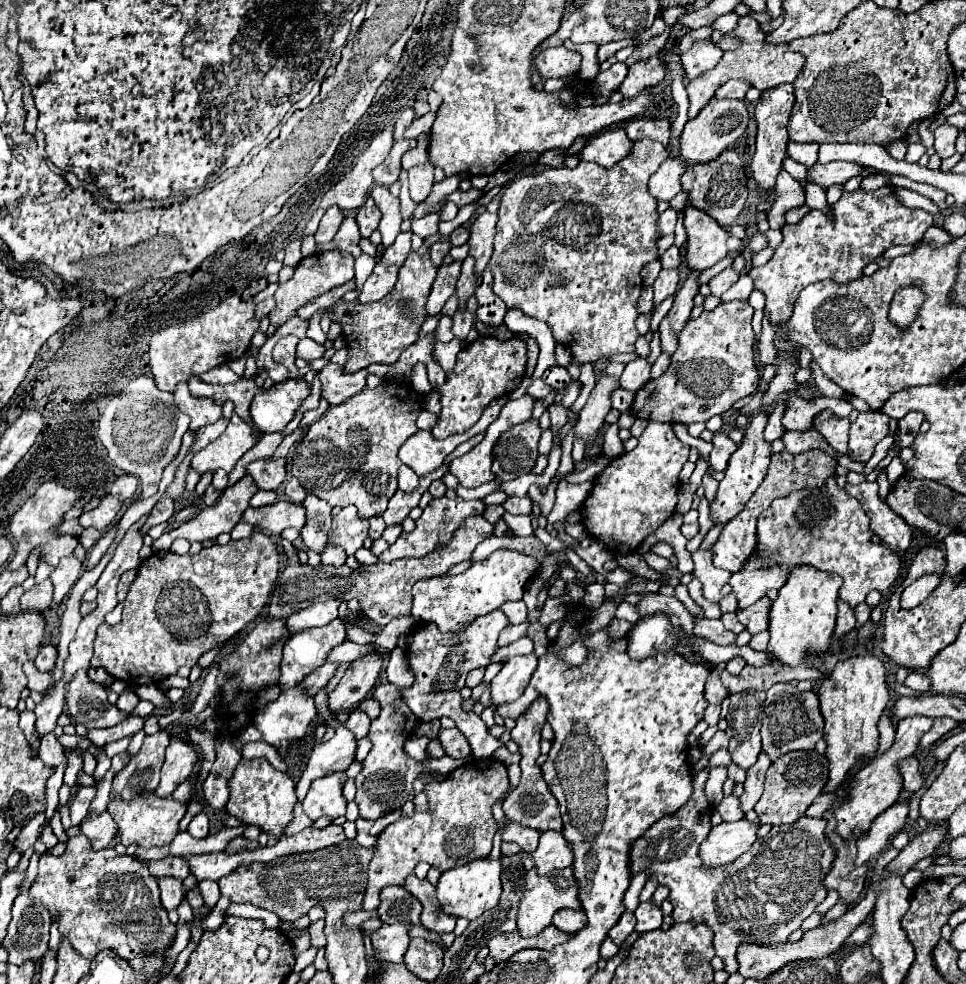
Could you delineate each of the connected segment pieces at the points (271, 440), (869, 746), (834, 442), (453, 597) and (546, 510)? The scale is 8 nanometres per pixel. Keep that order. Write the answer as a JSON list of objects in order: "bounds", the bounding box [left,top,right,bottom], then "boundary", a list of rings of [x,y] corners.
[{"bounds":[229,431,285,485],"boundary":[[[279,431],[279,433],[267,433],[267,435],[263,435],[263,437],[259,439],[259,443],[257,443],[251,451],[247,451],[247,455],[243,455],[241,461],[237,463],[237,467],[229,473],[229,485],[233,485],[233,483],[237,481],[237,477],[243,477],[243,475],[245,475],[245,469],[247,469],[247,465],[249,465],[251,461],[273,457],[273,453],[275,453],[275,449],[279,447],[279,443],[283,441],[283,437],[285,437],[285,435],[283,435],[281,431]]]},{"bounds":[819,653,889,791],"boundary":[[[867,653],[839,661],[835,669],[829,673],[829,677],[821,683],[819,701],[821,701],[821,715],[825,719],[825,741],[827,741],[825,755],[831,761],[829,781],[825,791],[837,791],[847,777],[847,771],[859,757],[875,757],[879,741],[877,721],[881,719],[889,703],[889,687],[885,677],[887,675],[883,661],[877,655]]]},{"bounds":[815,411,851,453],"boundary":[[[821,411],[815,417],[815,429],[821,431],[823,437],[829,441],[829,445],[839,453],[847,453],[849,425],[851,425],[849,419],[837,417],[833,411]]]},{"bounds":[411,549,539,631],"boundary":[[[497,549],[485,561],[473,563],[459,575],[441,575],[415,583],[413,587],[413,609],[411,615],[417,621],[433,621],[437,627],[447,631],[459,631],[465,623],[479,615],[500,608],[503,603],[523,598],[526,584],[533,578],[539,563],[519,551]]]},{"bounds":[528,478,557,517],"boundary":[[[553,478],[545,492],[541,492],[537,485],[531,485],[529,488],[528,496],[538,504],[539,508],[541,509],[541,513],[545,517],[547,517],[553,508],[557,485],[557,480]]]}]

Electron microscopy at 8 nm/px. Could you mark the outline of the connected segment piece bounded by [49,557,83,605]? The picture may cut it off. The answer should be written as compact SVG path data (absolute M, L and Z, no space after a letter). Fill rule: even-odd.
M65 557L59 561L59 565L55 567L55 571L49 577L55 587L53 605L63 603L63 599L67 597L67 593L75 585L75 581L81 577L81 571L83 571L83 563L79 563L75 557Z

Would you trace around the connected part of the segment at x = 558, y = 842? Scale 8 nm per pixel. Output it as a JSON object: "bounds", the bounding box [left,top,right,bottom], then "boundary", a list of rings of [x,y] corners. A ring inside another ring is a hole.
{"bounds":[533,831,573,875],"boundary":[[[543,831],[539,847],[533,853],[533,859],[539,875],[545,875],[551,869],[573,865],[573,851],[561,831]]]}

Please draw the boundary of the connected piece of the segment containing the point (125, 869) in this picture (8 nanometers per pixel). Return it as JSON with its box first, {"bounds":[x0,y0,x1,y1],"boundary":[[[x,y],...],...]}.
{"bounds":[29,835,177,961],"boundary":[[[85,835],[69,837],[63,855],[41,855],[37,879],[29,895],[47,907],[59,933],[89,961],[105,947],[123,959],[151,955],[151,951],[165,955],[177,935],[177,925],[169,921],[161,905],[157,879],[149,875],[147,865],[149,863],[139,857],[115,853],[113,847],[93,851]]]}

